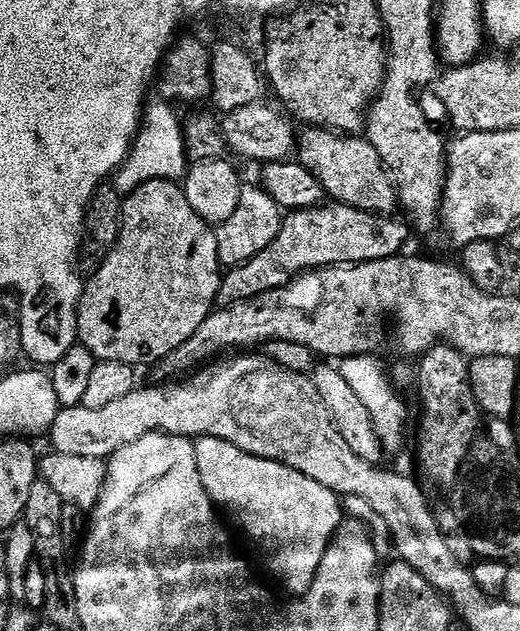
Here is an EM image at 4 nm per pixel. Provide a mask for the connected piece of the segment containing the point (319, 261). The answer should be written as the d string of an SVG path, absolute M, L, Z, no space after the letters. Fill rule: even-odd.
M324 203L315 209L288 212L283 218L283 226L277 239L273 239L273 243L269 243L269 247L265 247L261 255L249 259L249 263L244 265L228 268L222 274L218 304L232 305L281 288L292 280L293 275L304 271L398 257L404 252L408 222L398 221L397 218L395 215L366 213L357 207L338 203Z

